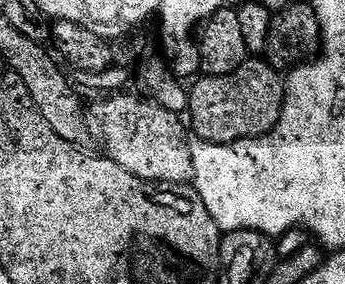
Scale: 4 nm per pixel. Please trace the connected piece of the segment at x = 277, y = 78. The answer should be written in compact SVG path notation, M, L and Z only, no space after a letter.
M247 60L238 70L227 76L215 76L214 78L201 76L193 84L193 90L191 86L187 94L187 118L191 123L192 133L202 142L214 142L220 146L248 138L262 138L264 134L271 133L275 124L279 124L279 116L287 100L282 71L264 60Z

